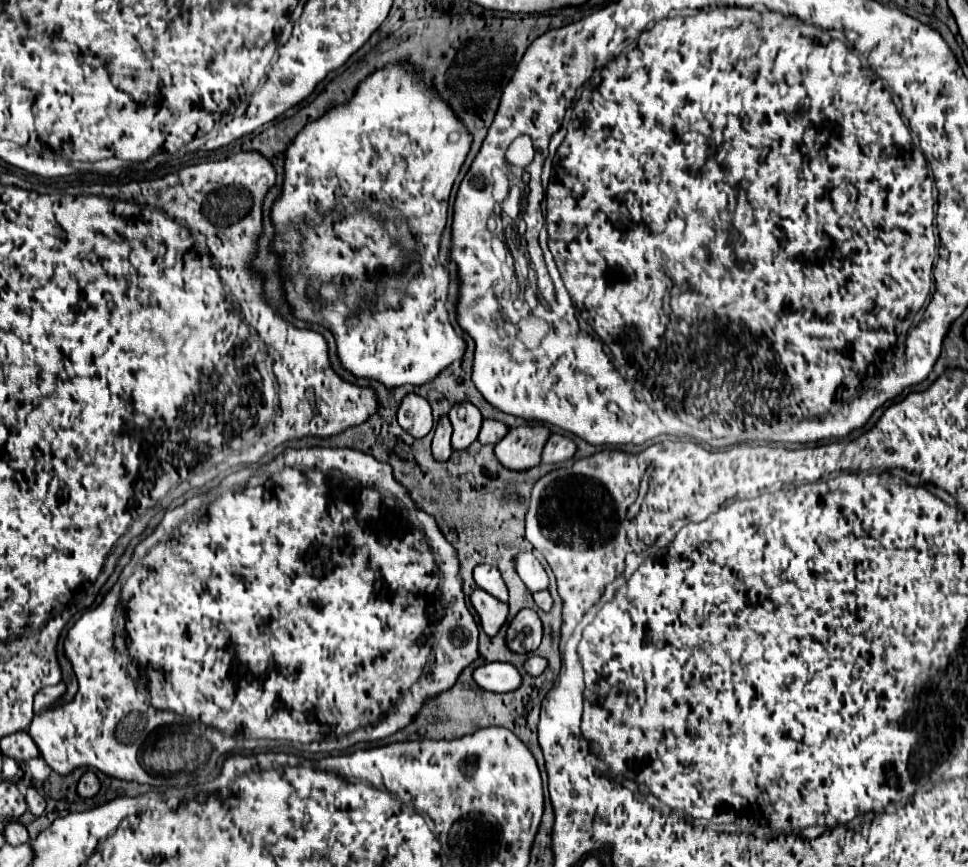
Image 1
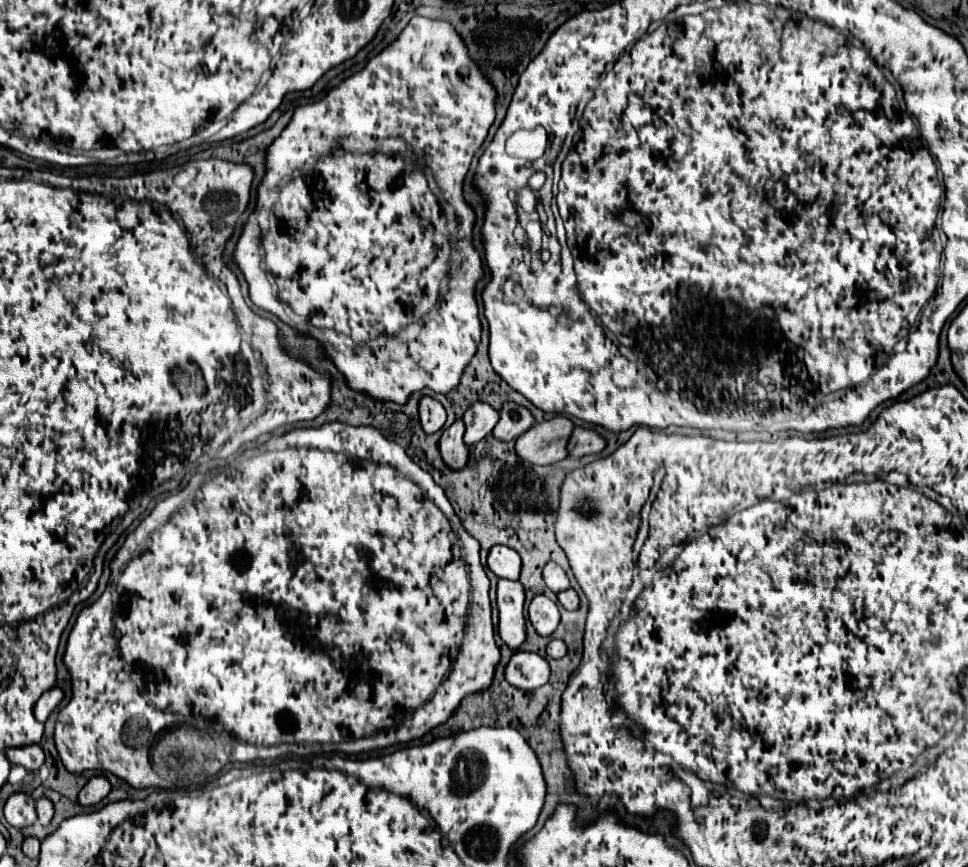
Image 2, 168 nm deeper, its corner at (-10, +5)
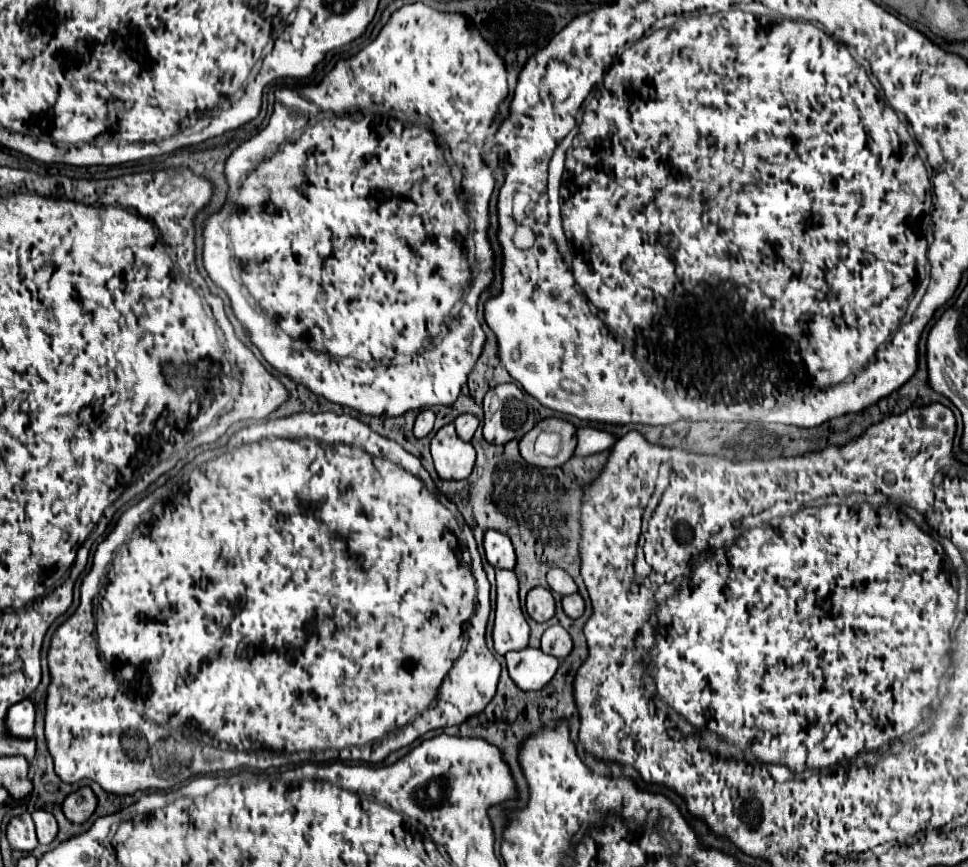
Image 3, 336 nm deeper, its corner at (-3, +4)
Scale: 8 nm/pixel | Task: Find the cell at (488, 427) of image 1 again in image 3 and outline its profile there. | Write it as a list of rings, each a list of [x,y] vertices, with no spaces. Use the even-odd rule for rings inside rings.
[[[496,385],[486,393],[482,427],[488,443],[502,445],[512,439],[520,439],[534,427],[534,423],[534,409],[526,403],[518,385]]]

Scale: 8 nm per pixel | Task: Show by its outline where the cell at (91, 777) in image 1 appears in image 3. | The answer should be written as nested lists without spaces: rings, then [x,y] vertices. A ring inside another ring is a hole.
[[[82,787],[74,793],[70,793],[66,797],[66,801],[62,803],[64,815],[74,823],[86,821],[94,813],[94,809],[96,809],[96,795],[90,787]]]

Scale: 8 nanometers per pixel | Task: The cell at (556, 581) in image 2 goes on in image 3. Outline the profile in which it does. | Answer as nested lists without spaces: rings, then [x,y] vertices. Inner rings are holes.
[[[552,567],[546,573],[546,581],[548,581],[550,589],[560,593],[560,595],[568,595],[568,593],[576,591],[576,583],[570,579],[570,575],[566,575],[566,571],[562,571],[558,567]]]

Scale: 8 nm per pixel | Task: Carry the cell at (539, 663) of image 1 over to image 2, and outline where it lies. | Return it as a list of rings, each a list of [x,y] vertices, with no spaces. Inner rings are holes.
[[[553,638],[549,644],[547,644],[547,656],[549,658],[563,658],[567,654],[567,646],[563,640],[557,640]]]

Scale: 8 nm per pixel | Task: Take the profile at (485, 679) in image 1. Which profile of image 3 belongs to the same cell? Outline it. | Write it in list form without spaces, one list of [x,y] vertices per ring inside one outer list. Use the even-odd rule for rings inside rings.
[[[526,647],[522,651],[508,653],[506,665],[508,665],[510,679],[522,691],[538,691],[554,677],[558,669],[558,659],[546,655],[540,649]]]

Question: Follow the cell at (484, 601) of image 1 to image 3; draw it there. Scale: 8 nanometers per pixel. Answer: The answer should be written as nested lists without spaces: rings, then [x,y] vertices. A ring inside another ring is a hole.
[[[496,569],[496,621],[494,649],[498,655],[520,651],[528,645],[530,627],[518,601],[518,579],[514,571]]]

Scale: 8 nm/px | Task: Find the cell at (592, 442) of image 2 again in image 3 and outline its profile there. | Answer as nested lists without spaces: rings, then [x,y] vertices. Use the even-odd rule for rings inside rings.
[[[582,427],[582,429],[578,429],[576,437],[578,437],[578,445],[574,449],[574,455],[578,455],[578,457],[586,457],[586,455],[594,455],[594,453],[606,451],[616,441],[610,433],[594,429],[594,427]]]

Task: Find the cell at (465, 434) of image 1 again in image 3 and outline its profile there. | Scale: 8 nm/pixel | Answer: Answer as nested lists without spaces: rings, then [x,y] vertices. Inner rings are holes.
[[[466,413],[466,415],[460,415],[460,417],[454,421],[454,425],[456,425],[458,437],[460,437],[462,441],[470,441],[472,435],[474,435],[474,431],[476,431],[478,425],[480,425],[480,419]]]

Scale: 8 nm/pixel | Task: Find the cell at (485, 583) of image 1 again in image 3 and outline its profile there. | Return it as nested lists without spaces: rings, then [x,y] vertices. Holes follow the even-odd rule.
[[[498,531],[484,533],[484,553],[488,563],[496,569],[514,569],[516,565],[516,555],[510,539]]]

